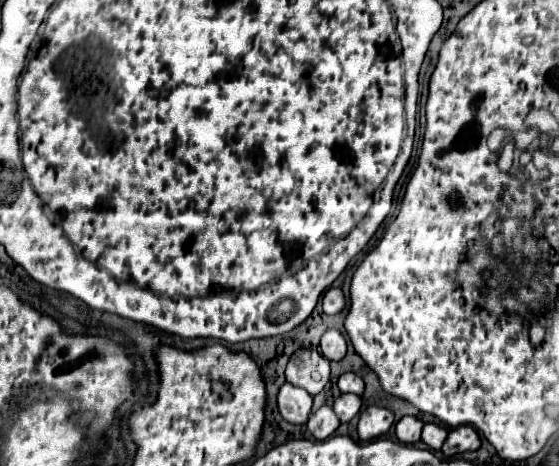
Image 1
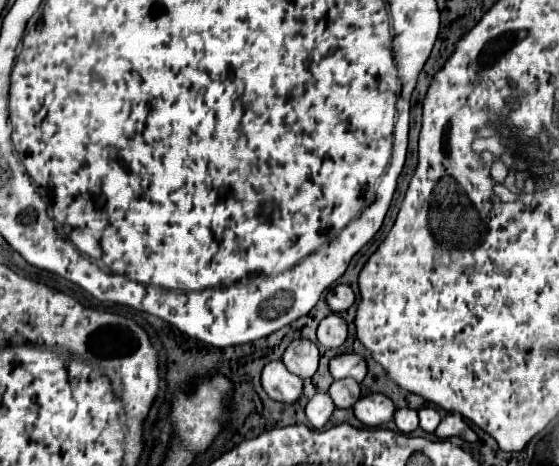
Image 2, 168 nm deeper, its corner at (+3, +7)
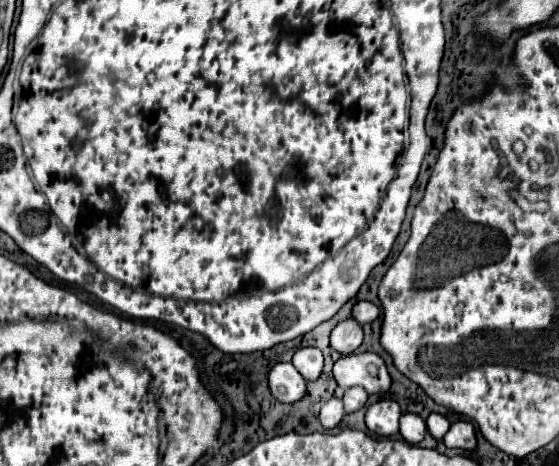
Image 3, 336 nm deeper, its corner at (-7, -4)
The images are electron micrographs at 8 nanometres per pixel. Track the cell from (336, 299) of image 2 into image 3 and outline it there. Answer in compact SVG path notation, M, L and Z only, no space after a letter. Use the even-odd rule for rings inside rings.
M358 302L354 306L354 312L352 316L360 322L360 324L368 324L368 322L374 322L378 316L380 316L380 308L372 302Z

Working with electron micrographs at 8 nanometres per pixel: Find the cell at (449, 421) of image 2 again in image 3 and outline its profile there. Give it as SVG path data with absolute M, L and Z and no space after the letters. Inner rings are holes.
M458 420L450 424L450 430L444 434L446 448L462 448L462 450L474 450L476 448L476 432L472 422Z

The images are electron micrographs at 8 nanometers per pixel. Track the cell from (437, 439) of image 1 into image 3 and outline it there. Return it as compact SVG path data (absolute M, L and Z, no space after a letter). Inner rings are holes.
M432 412L432 414L426 418L426 426L428 426L430 434L432 434L436 440L440 440L440 438L448 432L450 422L448 422L448 418L446 418L446 416Z

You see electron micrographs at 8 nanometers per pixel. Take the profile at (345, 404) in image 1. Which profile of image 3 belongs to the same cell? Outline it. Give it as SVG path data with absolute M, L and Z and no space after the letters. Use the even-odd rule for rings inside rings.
M356 386L356 388L348 388L342 400L344 400L344 410L346 412L356 412L356 410L360 410L366 404L368 394L366 394L364 388Z

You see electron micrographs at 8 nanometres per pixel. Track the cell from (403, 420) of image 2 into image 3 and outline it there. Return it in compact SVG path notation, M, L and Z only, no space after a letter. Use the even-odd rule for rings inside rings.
M402 414L400 418L400 434L406 442L418 444L426 436L426 424L418 414Z

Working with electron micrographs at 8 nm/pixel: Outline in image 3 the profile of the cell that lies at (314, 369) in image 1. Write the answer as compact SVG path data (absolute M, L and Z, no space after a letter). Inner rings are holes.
M298 348L292 358L292 364L304 376L304 380L316 380L324 366L322 352L318 348Z

